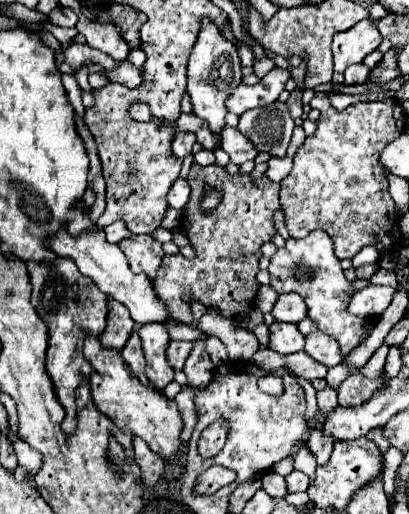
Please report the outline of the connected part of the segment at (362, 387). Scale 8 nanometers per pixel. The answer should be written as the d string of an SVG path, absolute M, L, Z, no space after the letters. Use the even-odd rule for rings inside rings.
M354 372L340 384L338 402L340 406L360 406L362 402L368 402L376 392L384 390L388 382L390 378L386 374L378 378L366 378L360 372Z

